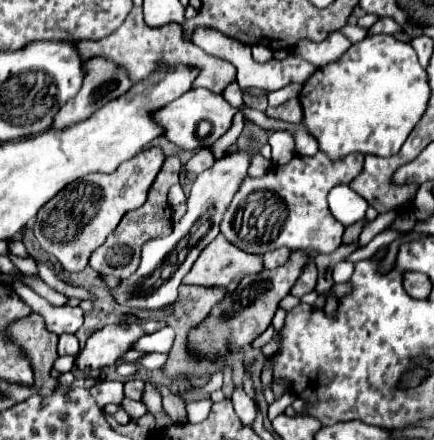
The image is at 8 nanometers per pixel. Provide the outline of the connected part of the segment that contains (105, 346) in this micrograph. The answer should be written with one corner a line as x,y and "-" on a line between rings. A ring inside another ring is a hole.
165,321
107,325
87,339
87,345
77,355
75,363
79,369
101,369
107,365
115,365
129,349
135,347
135,341
165,325

